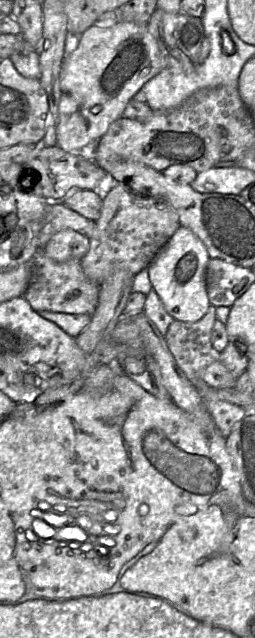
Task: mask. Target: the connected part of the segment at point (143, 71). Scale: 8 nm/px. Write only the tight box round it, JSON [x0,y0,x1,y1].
[57,19,164,153]

